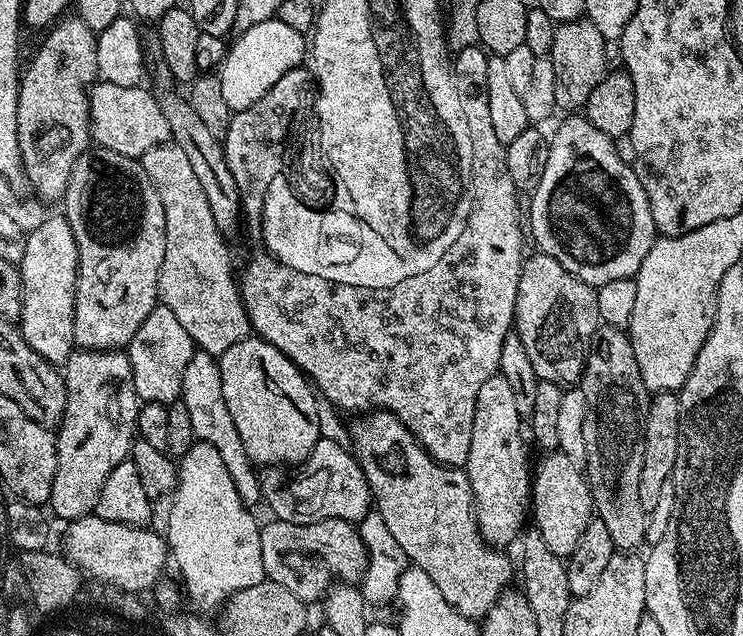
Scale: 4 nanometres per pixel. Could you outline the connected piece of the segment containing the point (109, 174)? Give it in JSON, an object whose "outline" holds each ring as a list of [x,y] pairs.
{"outline":[[[96,146],[82,153],[78,158],[78,162],[74,162],[74,166],[70,170],[68,185],[62,197],[63,204],[63,218],[70,226],[70,230],[74,234],[74,242],[78,246],[78,278],[76,279],[76,297],[74,298],[74,338],[76,344],[81,349],[93,352],[127,349],[128,344],[134,338],[134,334],[138,334],[138,326],[142,326],[142,322],[146,322],[146,318],[158,307],[158,297],[156,295],[158,274],[162,270],[162,258],[166,258],[166,234],[164,233],[166,218],[162,210],[162,202],[146,174],[146,170],[140,165],[139,159],[126,154],[118,154],[115,147],[102,148]]]}

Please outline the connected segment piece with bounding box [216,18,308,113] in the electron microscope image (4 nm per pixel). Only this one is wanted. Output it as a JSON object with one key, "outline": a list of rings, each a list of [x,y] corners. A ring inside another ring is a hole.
{"outline":[[[275,18],[255,23],[234,39],[236,40],[231,41],[216,74],[223,99],[233,113],[252,106],[256,100],[262,98],[283,74],[299,67],[305,61],[308,52],[305,35]]]}

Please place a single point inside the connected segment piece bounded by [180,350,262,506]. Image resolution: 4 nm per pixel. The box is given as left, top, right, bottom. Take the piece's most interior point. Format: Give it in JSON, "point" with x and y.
{"point":[201,393]}

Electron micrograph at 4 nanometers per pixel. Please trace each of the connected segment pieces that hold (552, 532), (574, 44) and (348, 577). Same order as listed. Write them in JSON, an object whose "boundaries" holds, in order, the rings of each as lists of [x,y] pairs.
{"boundaries":[[[[549,452],[540,465],[535,465],[531,477],[531,515],[536,515],[534,527],[542,534],[542,542],[562,558],[566,558],[578,546],[582,530],[594,519],[592,495],[581,465],[576,464],[565,452]]],[[[587,18],[571,20],[568,24],[558,24],[554,34],[554,46],[550,59],[554,66],[554,96],[557,109],[580,110],[590,98],[594,86],[610,71],[608,48],[602,30]]],[[[272,518],[269,519],[269,524],[266,523],[260,530],[260,541],[262,542],[262,566],[264,567],[265,577],[274,582],[278,582],[278,586],[286,586],[286,590],[291,590],[294,594],[298,594],[298,598],[305,602],[319,601],[321,597],[327,593],[328,589],[333,587],[334,582],[356,582],[364,575],[366,567],[366,553],[364,545],[361,544],[358,535],[358,528],[351,520],[343,520],[342,518],[326,518],[325,520],[315,520],[309,524],[295,524],[294,522],[282,522],[281,520]]]]}

